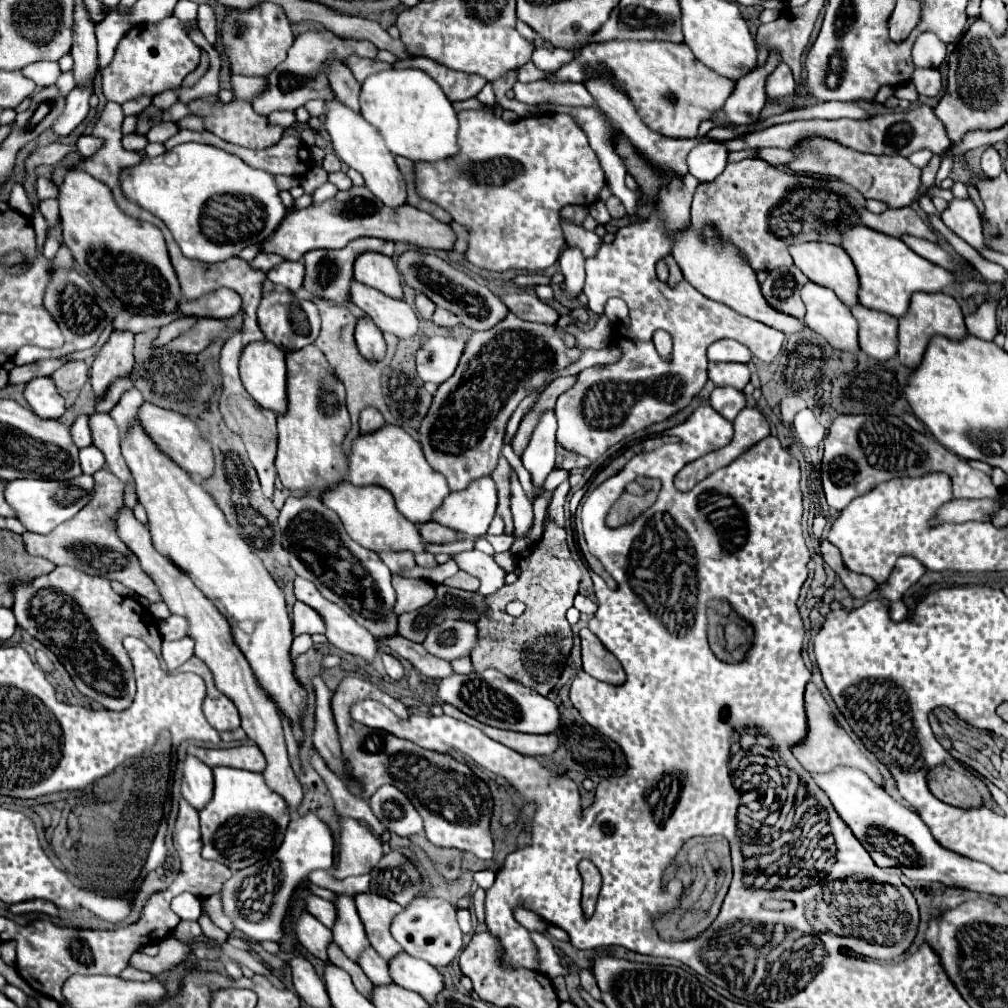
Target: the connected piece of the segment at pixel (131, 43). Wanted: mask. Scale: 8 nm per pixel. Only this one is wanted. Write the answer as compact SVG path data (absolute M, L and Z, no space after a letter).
M168 17L160 23L142 23L132 27L116 47L116 55L108 67L102 69L102 85L108 101L118 105L140 99L144 95L158 95L168 89L176 89L182 79L196 69L200 61L200 47L192 43L184 27L176 17Z

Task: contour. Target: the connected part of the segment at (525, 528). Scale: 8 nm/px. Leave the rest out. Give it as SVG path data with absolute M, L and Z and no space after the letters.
M516 473L512 475L512 517L514 517L514 543L512 553L522 553L532 545L532 539L528 537L532 525L534 525L534 511L528 495L524 493L520 481L516 479Z

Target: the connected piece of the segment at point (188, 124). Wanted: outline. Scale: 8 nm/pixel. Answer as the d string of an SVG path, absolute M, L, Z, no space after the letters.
M198 115L184 117L182 121L178 121L178 125L180 125L182 129L194 129L194 131L204 131L204 129L206 129L206 127L204 127L204 121L202 121L202 117L198 117Z

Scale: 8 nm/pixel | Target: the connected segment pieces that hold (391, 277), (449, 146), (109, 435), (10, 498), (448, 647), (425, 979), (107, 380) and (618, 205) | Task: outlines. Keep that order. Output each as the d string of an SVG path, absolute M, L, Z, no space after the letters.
M362 253L354 263L354 279L394 299L404 299L402 281L392 257L380 253Z
M386 69L370 75L362 83L360 111L384 135L394 155L408 157L410 161L436 161L458 151L456 111L440 85L420 69Z
M94 411L92 415L88 415L88 421L90 421L92 443L104 453L108 469L124 483L132 481L130 469L120 453L120 433L118 433L118 427L112 421L112 417L108 413Z
M80 475L70 481L46 481L46 479L16 479L4 483L4 499L16 511L18 521L32 533L50 533L58 523L74 517L90 499L94 479Z
M444 621L442 625L430 629L424 639L424 647L434 657L454 661L460 657L470 657L478 641L478 629L466 621Z
M400 953L390 961L390 975L400 987L420 993L430 1005L436 1001L438 991L444 989L442 973L430 963L410 957L408 953Z
M114 331L110 339L102 345L98 351L94 365L92 365L92 375L90 383L96 393L96 397L102 397L118 377L126 377L130 369L134 367L134 335L130 331Z
M614 195L606 201L606 207L608 207L608 211L610 211L610 215L612 215L614 219L620 219L620 217L626 215L626 209L624 209L622 201L618 201Z

